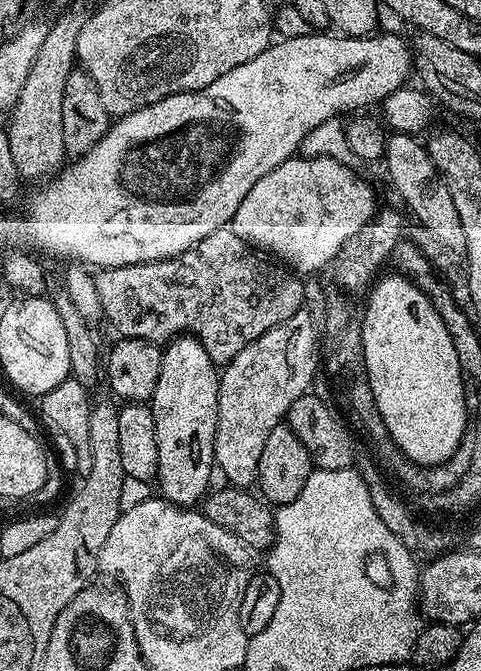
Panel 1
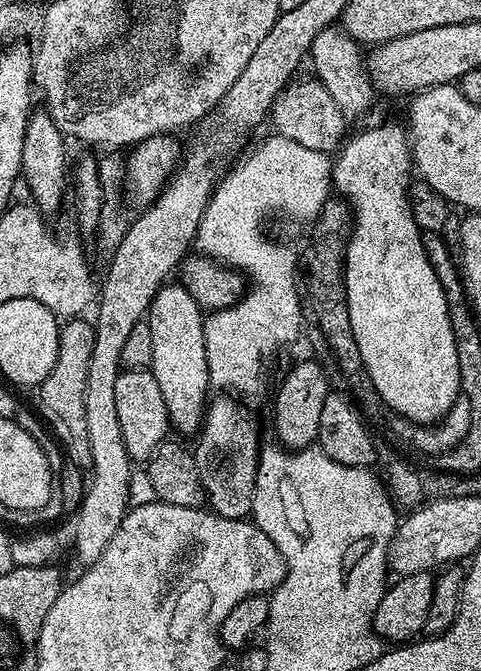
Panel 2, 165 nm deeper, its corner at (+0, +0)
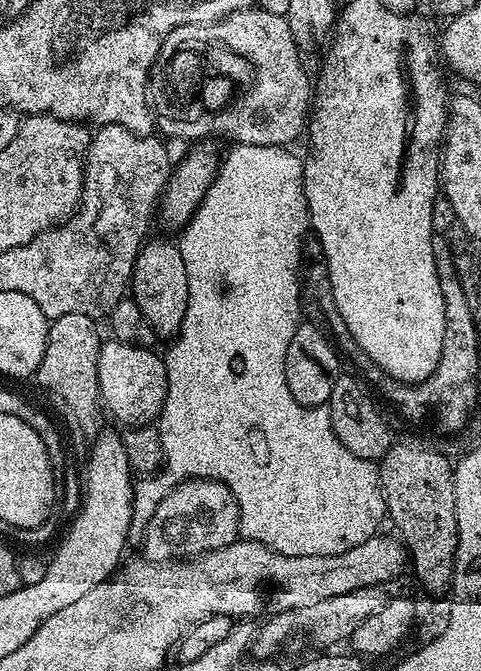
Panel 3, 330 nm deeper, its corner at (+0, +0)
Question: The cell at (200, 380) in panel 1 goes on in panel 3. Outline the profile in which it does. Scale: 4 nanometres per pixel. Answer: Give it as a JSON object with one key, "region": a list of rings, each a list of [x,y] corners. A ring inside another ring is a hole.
{"region":[[[152,240],[141,247],[136,256],[136,265],[132,271],[132,282],[130,285],[131,299],[136,301],[138,310],[146,314],[150,326],[154,326],[157,337],[174,338],[180,333],[182,318],[186,318],[186,306],[188,305],[188,275],[186,274],[186,262],[182,262],[182,254],[175,243],[168,240]]]}

